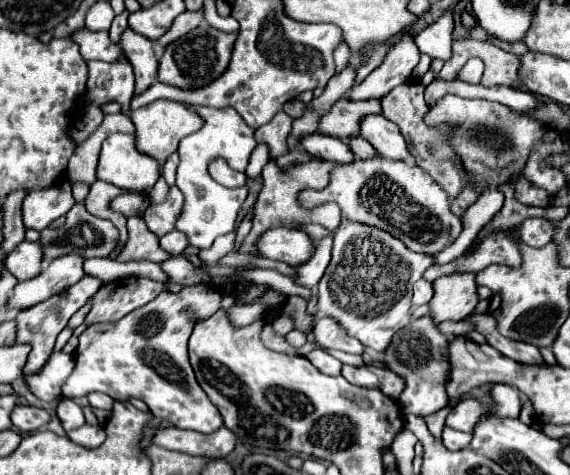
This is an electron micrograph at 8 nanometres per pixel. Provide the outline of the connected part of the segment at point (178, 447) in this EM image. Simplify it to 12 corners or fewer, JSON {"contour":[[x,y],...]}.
{"contour":[[160,429],[154,443],[190,455],[226,457],[236,435]]}

